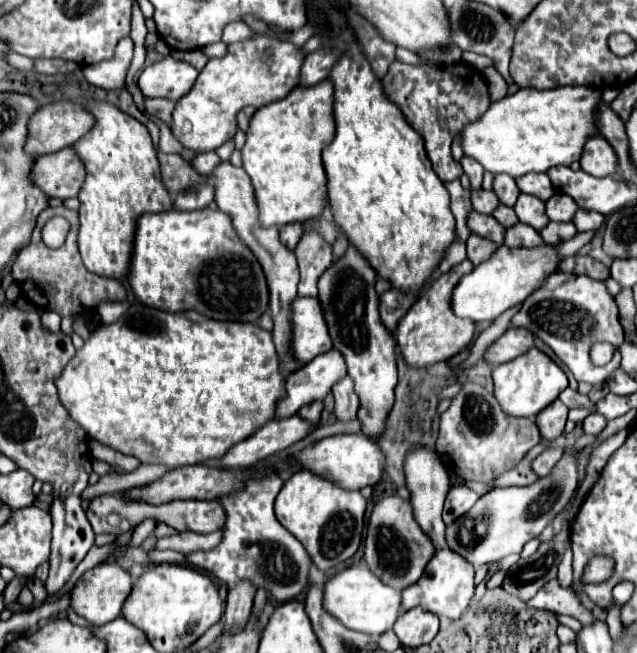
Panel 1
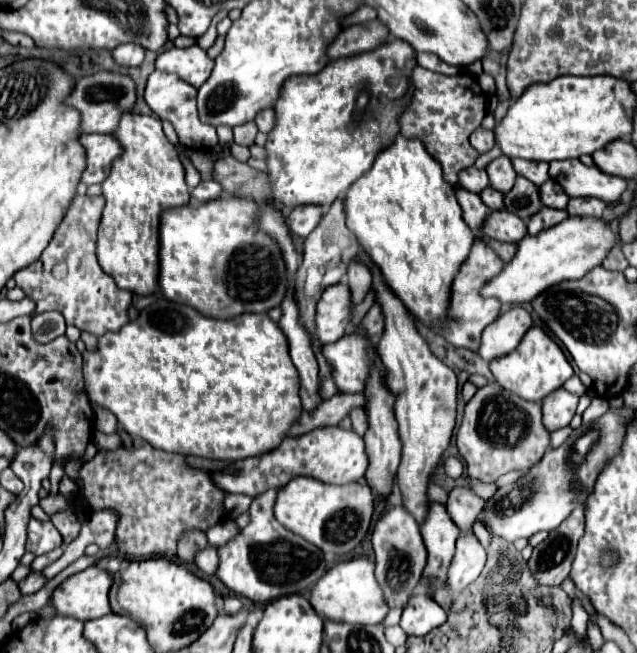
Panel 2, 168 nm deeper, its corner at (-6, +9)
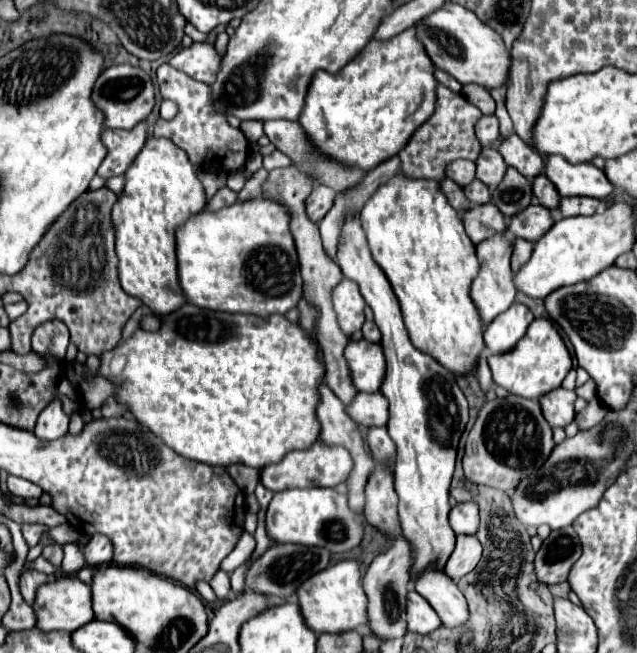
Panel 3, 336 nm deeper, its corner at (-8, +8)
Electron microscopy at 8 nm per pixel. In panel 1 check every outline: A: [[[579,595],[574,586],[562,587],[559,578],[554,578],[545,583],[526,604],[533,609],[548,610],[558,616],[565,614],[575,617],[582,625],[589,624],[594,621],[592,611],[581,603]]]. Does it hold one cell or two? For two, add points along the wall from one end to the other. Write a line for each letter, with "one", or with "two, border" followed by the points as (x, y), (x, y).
A: one

